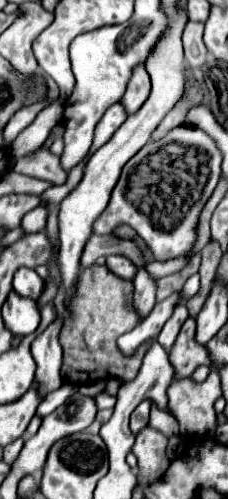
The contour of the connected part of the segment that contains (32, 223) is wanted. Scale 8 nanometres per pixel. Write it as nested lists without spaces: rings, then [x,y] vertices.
[[[48,208],[42,210],[30,210],[24,218],[22,218],[22,226],[26,232],[42,232],[46,228],[46,216],[48,216]]]

